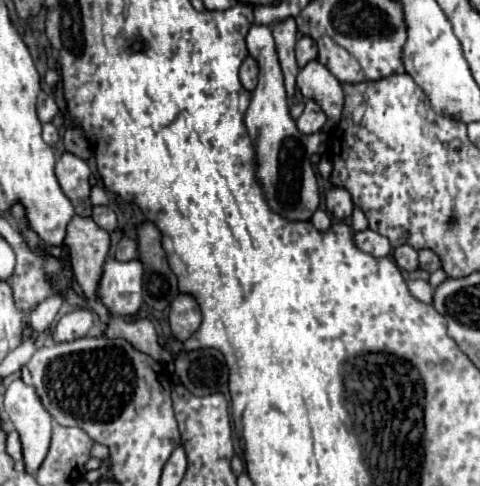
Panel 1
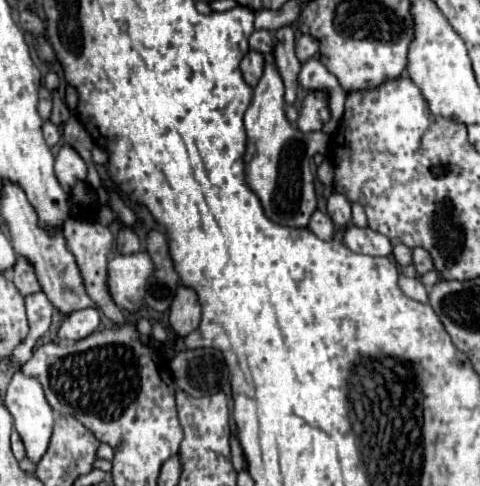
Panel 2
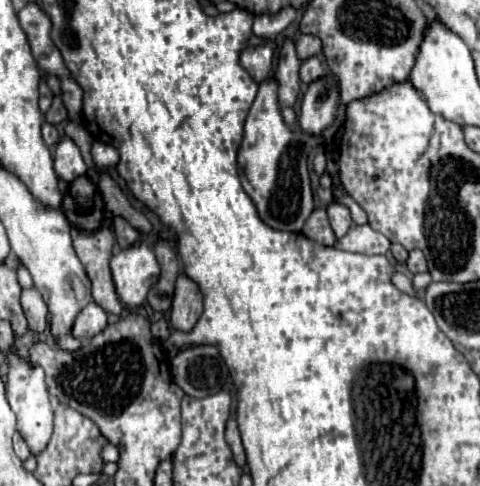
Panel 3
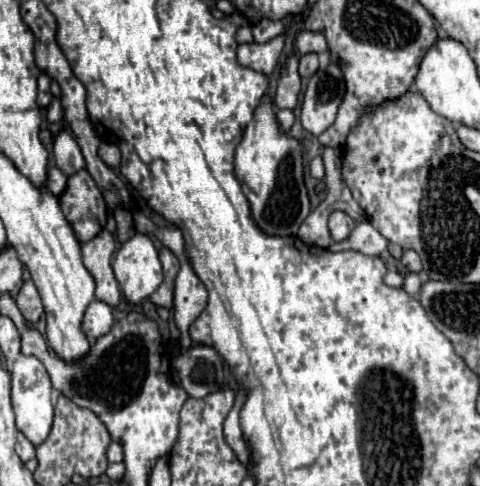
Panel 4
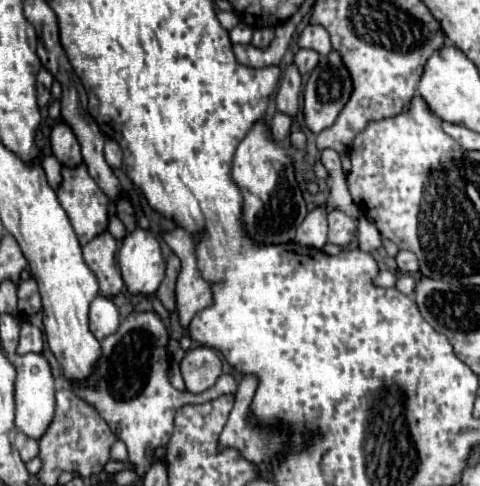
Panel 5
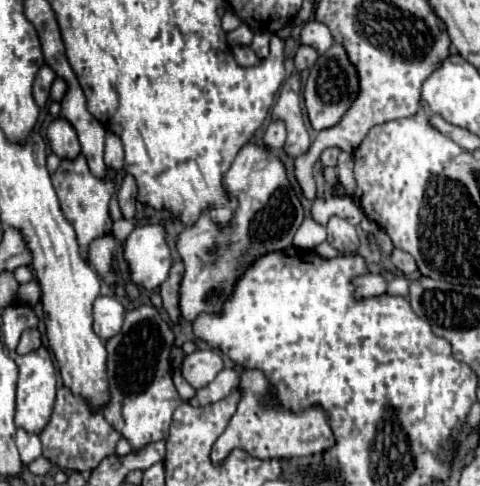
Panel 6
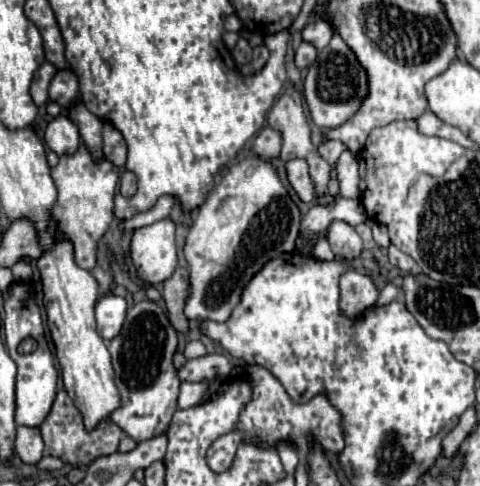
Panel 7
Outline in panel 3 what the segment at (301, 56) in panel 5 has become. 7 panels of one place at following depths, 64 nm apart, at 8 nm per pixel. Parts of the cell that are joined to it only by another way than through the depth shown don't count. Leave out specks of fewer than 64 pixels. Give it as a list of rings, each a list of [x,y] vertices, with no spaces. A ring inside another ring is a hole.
[[[312,56],[312,58],[302,62],[302,68],[300,68],[300,80],[302,82],[312,84],[312,82],[320,80],[324,74],[326,72],[324,72],[324,68],[322,68],[322,64],[320,64],[320,60],[316,56]]]

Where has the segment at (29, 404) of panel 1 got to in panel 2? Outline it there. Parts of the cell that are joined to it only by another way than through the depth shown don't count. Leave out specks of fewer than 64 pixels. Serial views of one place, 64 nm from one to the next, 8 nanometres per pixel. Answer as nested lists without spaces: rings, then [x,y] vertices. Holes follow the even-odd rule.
[[[20,370],[14,372],[6,396],[4,396],[4,406],[8,408],[8,412],[14,418],[14,428],[18,430],[24,448],[26,448],[26,456],[30,458],[32,464],[38,464],[40,458],[44,456],[44,452],[48,450],[50,444],[50,436],[52,436],[52,422],[54,422],[54,412],[48,406],[48,402],[44,400],[44,392],[40,388],[40,382],[36,378],[26,378]]]

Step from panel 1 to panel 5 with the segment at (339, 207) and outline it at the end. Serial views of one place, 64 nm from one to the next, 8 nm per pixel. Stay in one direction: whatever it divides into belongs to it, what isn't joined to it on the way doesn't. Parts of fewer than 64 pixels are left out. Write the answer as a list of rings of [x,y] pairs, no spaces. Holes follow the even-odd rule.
[[[336,210],[328,214],[328,242],[338,244],[338,246],[350,246],[354,242],[354,234],[356,234],[356,220],[346,216],[344,212]]]

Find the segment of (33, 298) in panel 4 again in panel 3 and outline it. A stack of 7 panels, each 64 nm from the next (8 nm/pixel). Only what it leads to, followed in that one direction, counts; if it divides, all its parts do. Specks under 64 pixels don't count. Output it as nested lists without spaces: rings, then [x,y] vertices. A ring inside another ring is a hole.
[[[22,290],[22,308],[28,320],[28,326],[32,334],[40,334],[48,328],[48,306],[38,290]]]

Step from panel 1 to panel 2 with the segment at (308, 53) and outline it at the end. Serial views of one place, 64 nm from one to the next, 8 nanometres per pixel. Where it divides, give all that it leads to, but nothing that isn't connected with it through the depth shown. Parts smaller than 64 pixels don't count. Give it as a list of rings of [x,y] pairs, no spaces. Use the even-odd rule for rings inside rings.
[[[300,36],[296,40],[296,56],[300,62],[306,62],[318,54],[318,40],[312,36]]]

